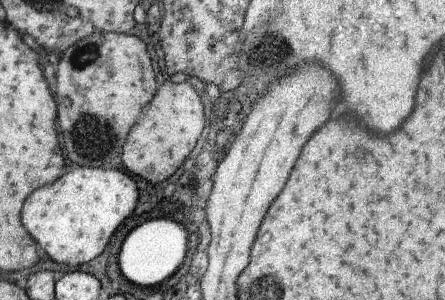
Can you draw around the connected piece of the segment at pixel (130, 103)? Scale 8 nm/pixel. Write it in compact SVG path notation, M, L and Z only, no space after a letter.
M91 33L61 54L55 70L57 132L73 166L117 166L127 132L155 92L153 78L147 46L129 33Z

